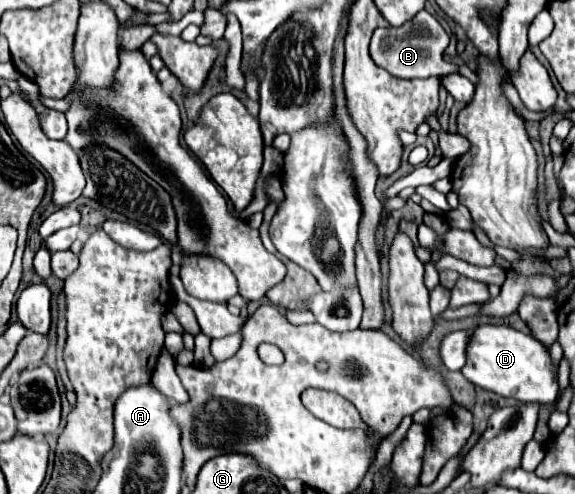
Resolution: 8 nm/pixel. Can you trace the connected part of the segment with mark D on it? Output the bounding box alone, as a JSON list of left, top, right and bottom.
[462,325,558,403]

